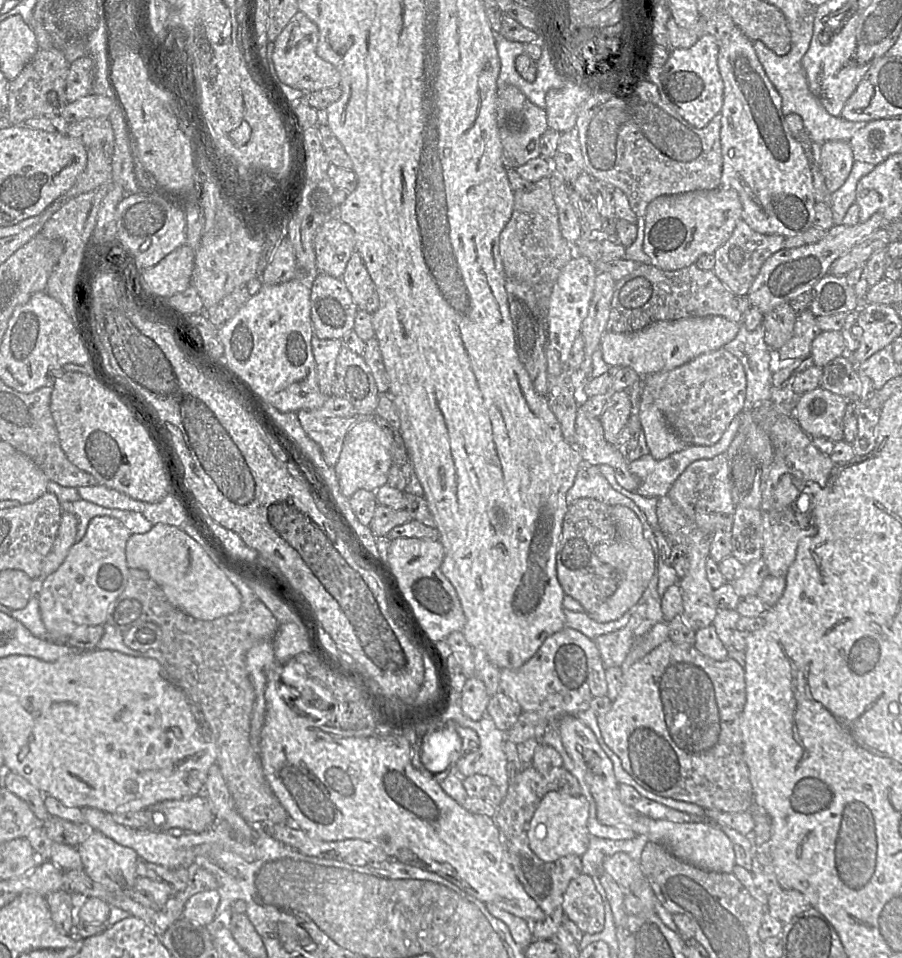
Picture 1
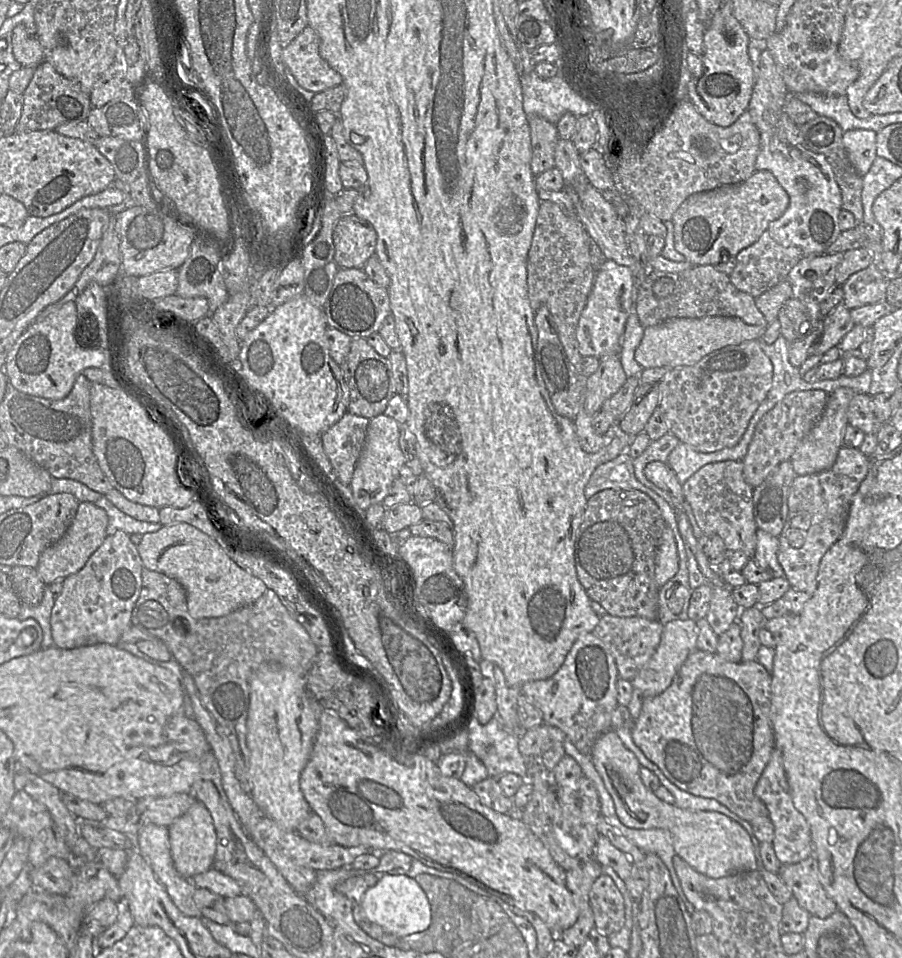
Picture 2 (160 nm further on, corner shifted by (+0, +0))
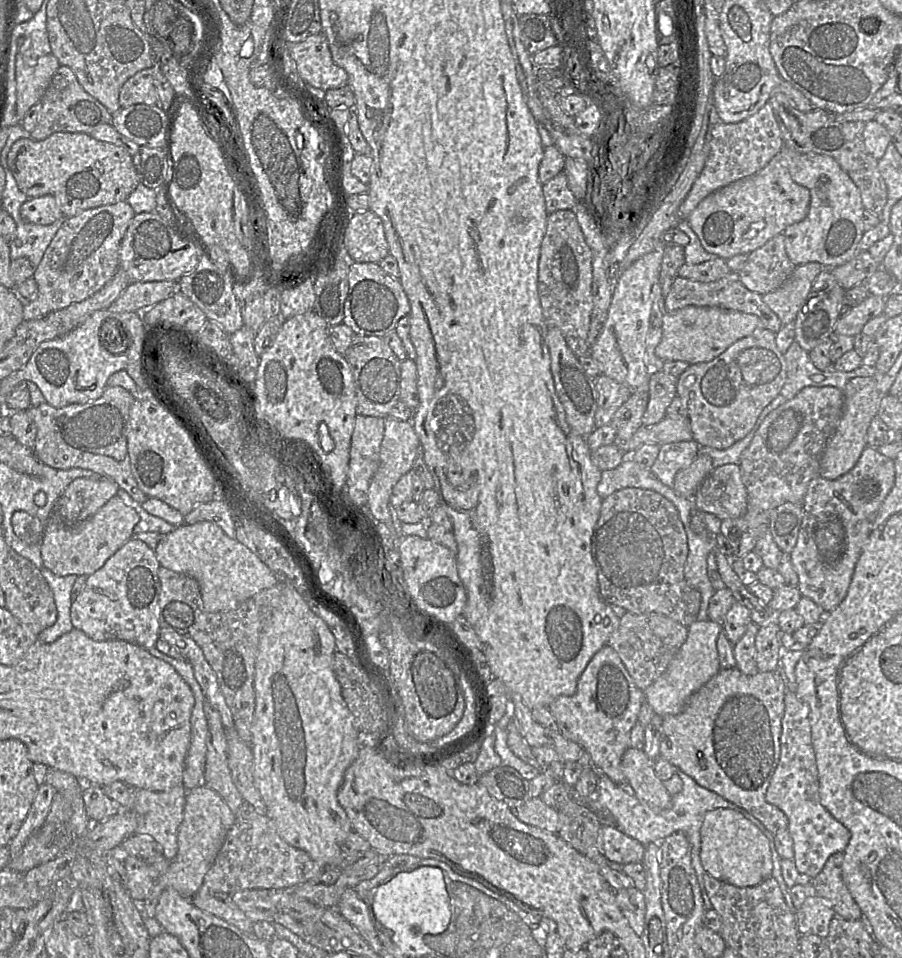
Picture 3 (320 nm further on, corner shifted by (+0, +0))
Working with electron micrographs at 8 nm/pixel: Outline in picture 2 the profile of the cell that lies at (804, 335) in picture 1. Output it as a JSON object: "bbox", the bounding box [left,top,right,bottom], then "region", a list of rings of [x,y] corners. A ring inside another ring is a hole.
{"bbox":[810,304,856,356],"region":[[[839,304],[824,317],[821,339],[818,345],[810,349],[810,356],[823,355],[831,348],[836,347],[843,337],[856,326],[850,312],[851,310],[843,304]]]}

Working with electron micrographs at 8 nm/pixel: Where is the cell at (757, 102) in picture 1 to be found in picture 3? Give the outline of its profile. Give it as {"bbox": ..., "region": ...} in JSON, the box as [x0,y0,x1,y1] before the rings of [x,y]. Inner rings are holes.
{"bbox":[775,146,865,269],"region":[[[784,146],[775,157],[786,166],[792,179],[810,191],[811,200],[807,216],[787,227],[783,235],[788,257],[800,266],[810,262],[833,269],[845,264],[860,253],[859,243],[864,234],[862,214],[865,209],[859,188],[831,157],[803,154]]]}

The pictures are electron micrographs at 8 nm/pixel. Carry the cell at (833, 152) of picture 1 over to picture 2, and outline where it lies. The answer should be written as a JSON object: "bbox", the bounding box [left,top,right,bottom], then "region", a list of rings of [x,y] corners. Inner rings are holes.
{"bbox":[843,129,877,176],"region":[[[854,129],[843,134],[843,145],[851,164],[860,176],[864,176],[877,157],[877,132],[872,130]]]}

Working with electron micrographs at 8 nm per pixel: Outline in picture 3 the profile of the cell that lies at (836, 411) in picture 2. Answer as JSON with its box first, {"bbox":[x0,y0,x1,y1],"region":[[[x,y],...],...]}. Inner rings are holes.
{"bbox":[819,377,884,480],"region":[[[872,377],[851,379],[843,389],[844,407],[841,421],[827,442],[820,458],[819,476],[835,480],[849,472],[858,462],[867,447],[867,431],[871,421],[877,417],[884,395],[877,389]]]}

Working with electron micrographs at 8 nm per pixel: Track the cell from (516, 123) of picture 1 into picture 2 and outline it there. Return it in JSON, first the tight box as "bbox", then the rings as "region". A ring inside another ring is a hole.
{"bbox":[527,116,559,176],"region":[[[540,116],[527,117],[532,146],[531,171],[537,176],[556,166],[555,148],[559,137],[555,124]]]}

